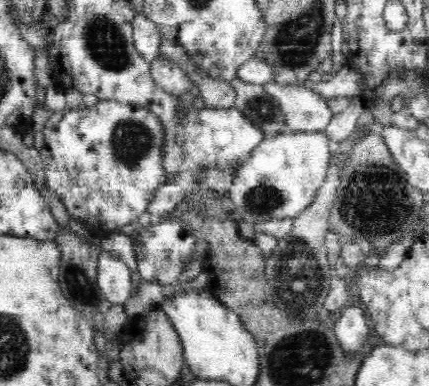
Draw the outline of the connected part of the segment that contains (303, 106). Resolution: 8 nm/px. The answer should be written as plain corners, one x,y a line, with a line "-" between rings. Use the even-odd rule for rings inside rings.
263,83
263,90
279,101
286,126
294,131
324,131
332,119
327,100
310,91
307,83
280,85

